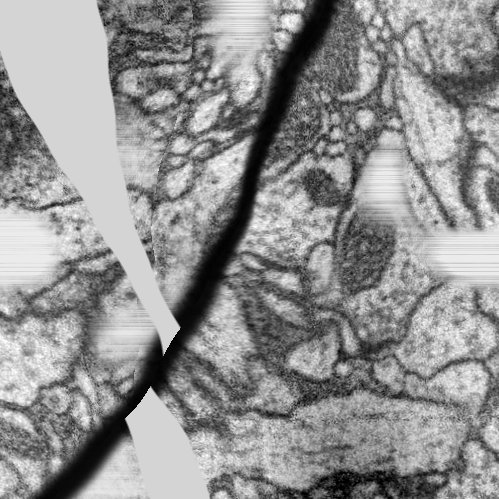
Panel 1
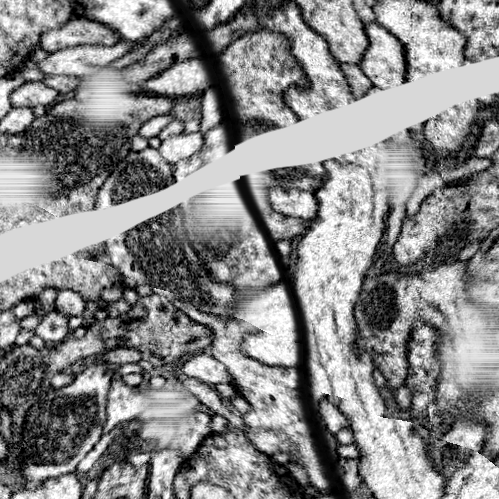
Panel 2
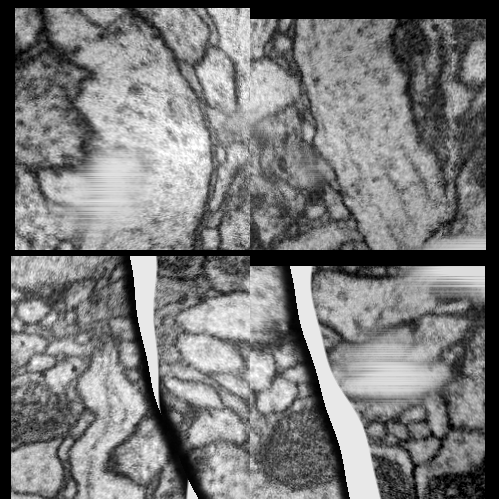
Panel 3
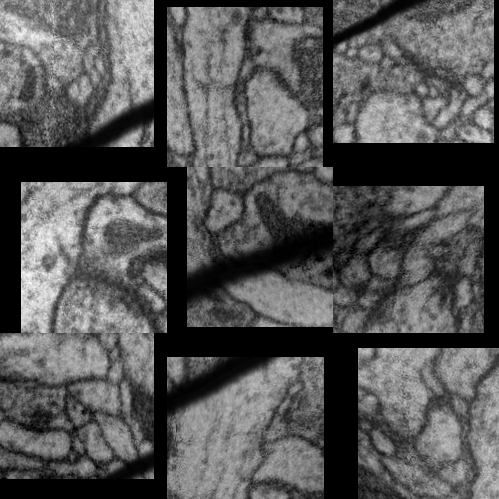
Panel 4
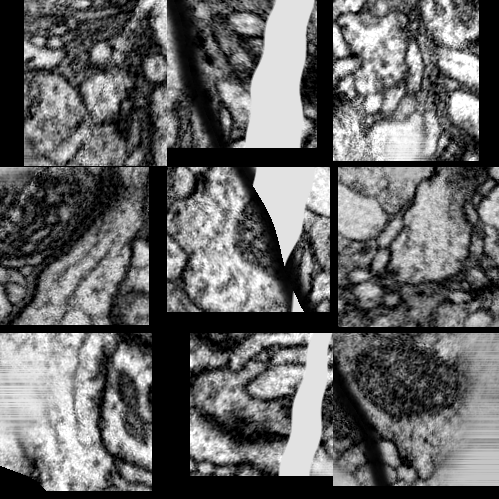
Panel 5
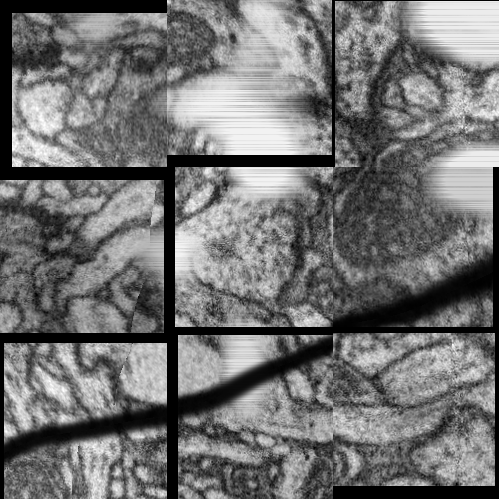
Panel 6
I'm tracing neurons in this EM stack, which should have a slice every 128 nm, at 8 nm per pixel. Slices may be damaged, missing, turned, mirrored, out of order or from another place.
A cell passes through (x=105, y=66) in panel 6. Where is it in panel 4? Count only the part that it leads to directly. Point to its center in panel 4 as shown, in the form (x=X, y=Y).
(x=78, y=415)

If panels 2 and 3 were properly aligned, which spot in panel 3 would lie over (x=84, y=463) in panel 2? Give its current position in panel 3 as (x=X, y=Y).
(x=68, y=443)

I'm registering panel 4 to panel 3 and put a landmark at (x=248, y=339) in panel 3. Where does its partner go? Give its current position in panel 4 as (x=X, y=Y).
(x=260, y=310)

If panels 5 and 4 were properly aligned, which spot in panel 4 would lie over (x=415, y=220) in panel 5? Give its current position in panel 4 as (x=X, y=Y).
(x=190, y=28)

